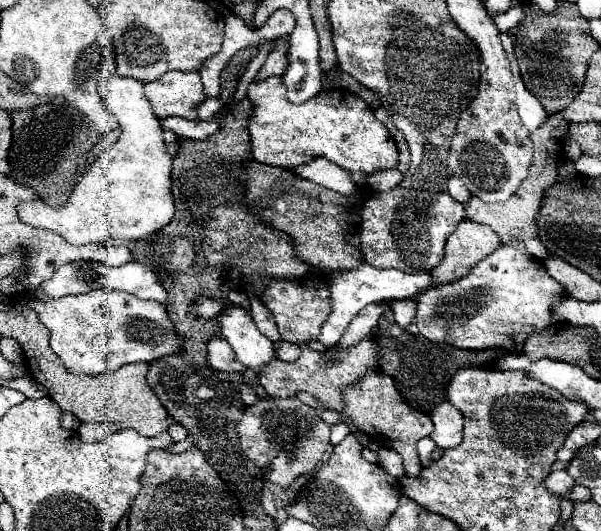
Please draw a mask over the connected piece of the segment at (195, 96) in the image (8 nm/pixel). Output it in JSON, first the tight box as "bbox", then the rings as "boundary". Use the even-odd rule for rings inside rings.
{"bbox":[145,71,207,119],"boundary":[[[167,71],[161,79],[145,83],[145,95],[157,117],[181,115],[185,119],[197,119],[197,105],[207,99],[199,71]]]}

